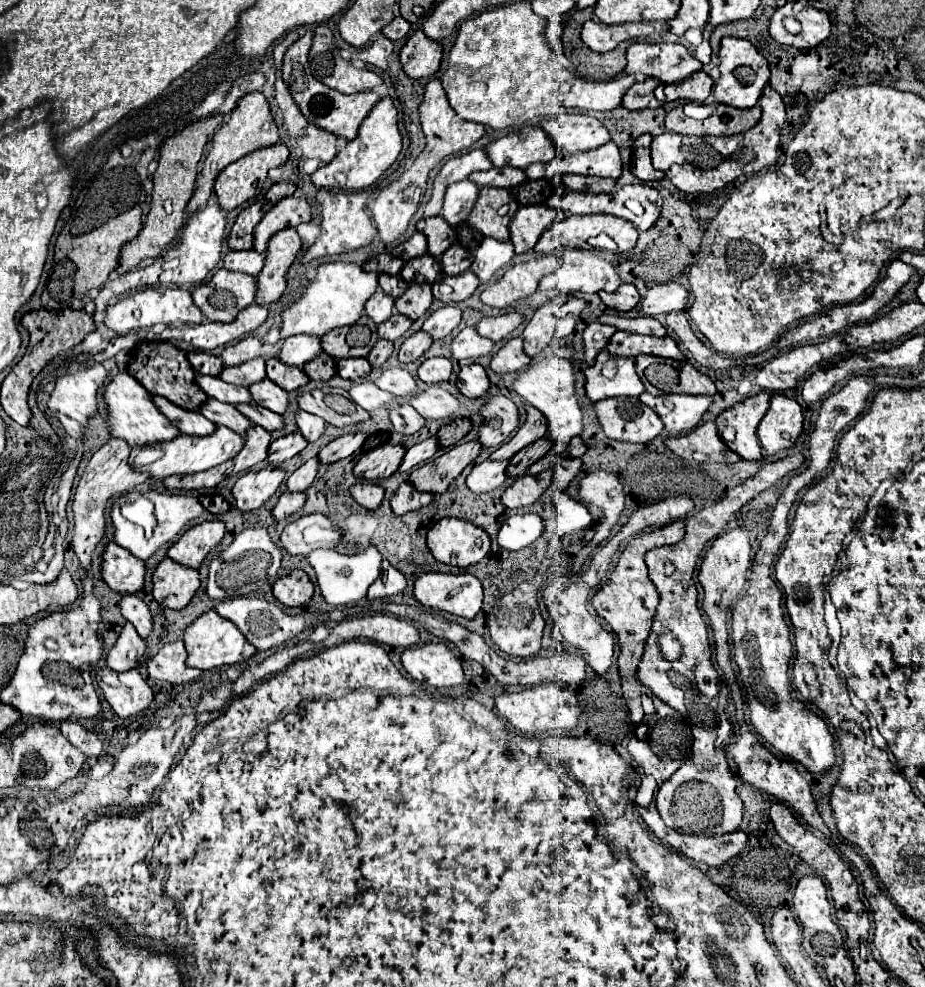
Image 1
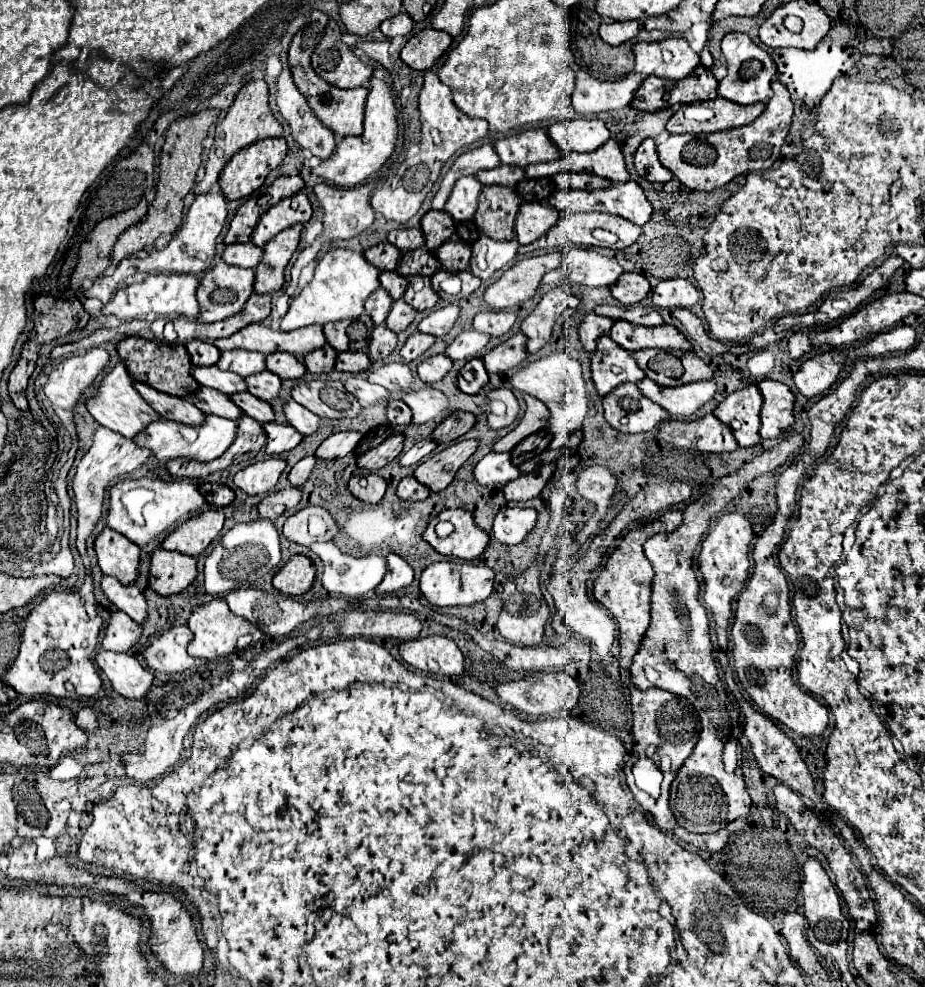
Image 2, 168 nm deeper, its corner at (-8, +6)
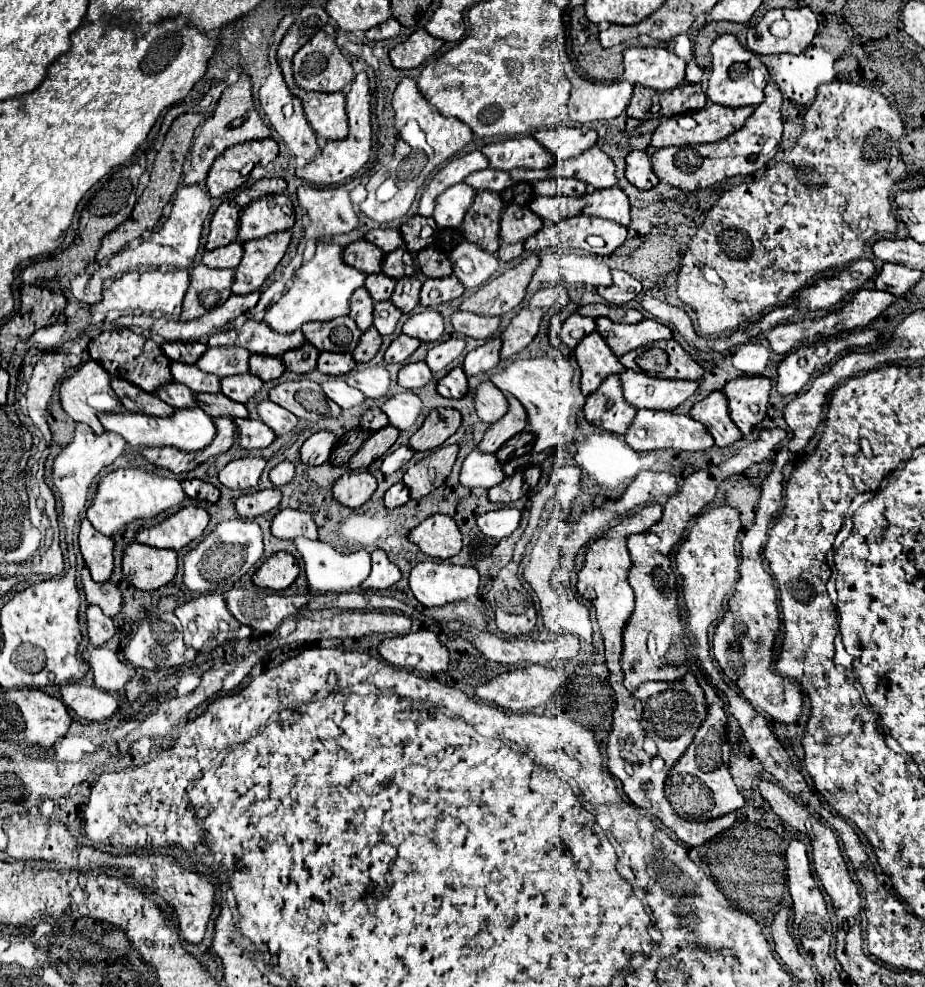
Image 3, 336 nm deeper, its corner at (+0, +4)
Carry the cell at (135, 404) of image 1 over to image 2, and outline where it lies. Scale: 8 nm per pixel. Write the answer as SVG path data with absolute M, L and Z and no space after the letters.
M119 362L101 382L99 392L95 398L87 400L87 410L91 412L91 416L105 428L111 428L115 432L121 432L125 438L133 438L137 436L141 430L147 428L147 424L161 420L161 416L141 398L141 394L135 390L133 386L133 378L129 376L127 368L123 362Z

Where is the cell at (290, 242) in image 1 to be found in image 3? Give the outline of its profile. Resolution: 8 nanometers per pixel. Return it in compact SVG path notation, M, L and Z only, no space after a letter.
M291 230L275 232L265 238L243 242L243 258L235 268L233 294L249 294L257 290L275 270L291 242Z

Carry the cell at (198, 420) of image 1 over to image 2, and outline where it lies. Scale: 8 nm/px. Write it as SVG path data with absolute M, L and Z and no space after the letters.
M135 382L135 388L167 420L181 422L187 426L199 426L205 422L205 414L185 398L163 394L143 382Z

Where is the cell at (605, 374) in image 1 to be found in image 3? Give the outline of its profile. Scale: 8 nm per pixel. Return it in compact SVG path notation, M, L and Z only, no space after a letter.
M597 332L585 336L579 342L579 346L575 348L575 358L581 368L581 392L585 396L593 392L603 382L603 378L607 378L609 374L619 374L619 370L623 368Z

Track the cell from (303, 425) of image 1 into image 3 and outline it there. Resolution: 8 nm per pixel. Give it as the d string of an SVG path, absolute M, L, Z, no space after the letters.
M261 400L257 404L257 414L259 414L259 420L275 432L275 436L283 436L287 432L293 432L297 426L297 416L289 414L289 410L281 408L269 400Z

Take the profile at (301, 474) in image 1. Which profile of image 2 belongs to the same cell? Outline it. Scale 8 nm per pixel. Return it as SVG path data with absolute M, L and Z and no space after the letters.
M307 456L307 458L299 460L299 462L293 466L293 470L289 472L289 482L291 482L293 486L297 486L297 488L303 486L303 484L307 482L309 474L313 472L315 464L317 464L317 456Z

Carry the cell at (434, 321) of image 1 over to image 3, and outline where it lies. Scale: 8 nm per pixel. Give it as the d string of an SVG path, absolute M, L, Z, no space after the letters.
M435 310L411 314L403 324L403 334L413 336L421 342L435 342L443 336L443 316Z

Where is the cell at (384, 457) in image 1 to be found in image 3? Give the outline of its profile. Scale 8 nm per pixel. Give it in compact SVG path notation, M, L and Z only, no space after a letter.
M385 426L383 430L373 432L363 446L357 450L357 454L349 460L349 468L357 470L357 468L365 468L369 466L373 460L377 460L379 456L383 456L387 452L387 448L397 440L399 430L393 426Z

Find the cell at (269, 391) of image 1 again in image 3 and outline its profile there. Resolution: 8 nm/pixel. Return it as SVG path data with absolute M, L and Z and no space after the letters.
M253 374L227 376L227 378L221 378L221 392L235 402L247 402L261 388L261 384L263 382Z

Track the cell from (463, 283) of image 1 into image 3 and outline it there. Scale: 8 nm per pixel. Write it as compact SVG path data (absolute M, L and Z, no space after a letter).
M447 276L447 278L441 278L441 280L439 278L437 280L431 280L429 278L429 280L425 280L425 284L421 288L421 302L419 302L421 306L433 306L435 304L435 300L429 296L431 290L437 290L439 292L437 302L449 302L449 300L459 298L465 288L453 276Z

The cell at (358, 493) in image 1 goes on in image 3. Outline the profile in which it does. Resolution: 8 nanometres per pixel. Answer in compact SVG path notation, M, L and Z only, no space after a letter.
M347 472L335 480L331 492L339 504L347 508L359 508L373 496L375 488L377 482L369 472Z

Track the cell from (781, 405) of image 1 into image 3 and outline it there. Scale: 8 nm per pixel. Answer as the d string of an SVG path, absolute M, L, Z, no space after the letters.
M741 376L729 380L721 388L727 398L731 418L743 434L749 434L765 418L769 390L771 382L765 376Z

